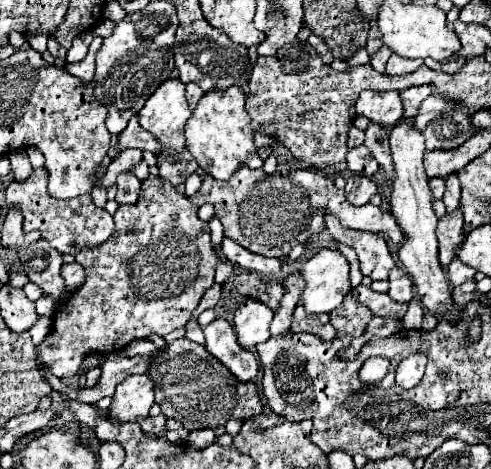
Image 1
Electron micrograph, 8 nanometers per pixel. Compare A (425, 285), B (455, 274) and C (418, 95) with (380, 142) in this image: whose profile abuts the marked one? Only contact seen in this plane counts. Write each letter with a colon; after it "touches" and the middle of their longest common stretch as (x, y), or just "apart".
A: touches (390, 154)
B: apart
C: apart

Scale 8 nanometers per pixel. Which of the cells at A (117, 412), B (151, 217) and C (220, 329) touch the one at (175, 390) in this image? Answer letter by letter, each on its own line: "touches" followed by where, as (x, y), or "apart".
A: touches (152, 385)
B: touches (131, 342)
C: touches (225, 366)

